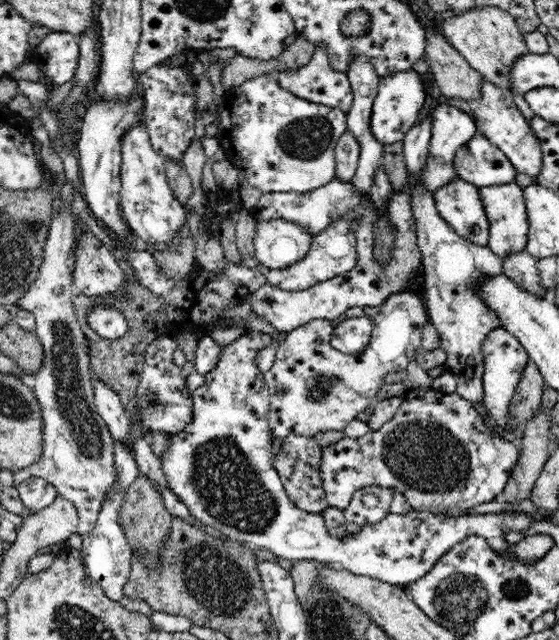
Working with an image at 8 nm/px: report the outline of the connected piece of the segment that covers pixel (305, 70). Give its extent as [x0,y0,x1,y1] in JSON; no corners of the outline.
[275,44,354,113]

